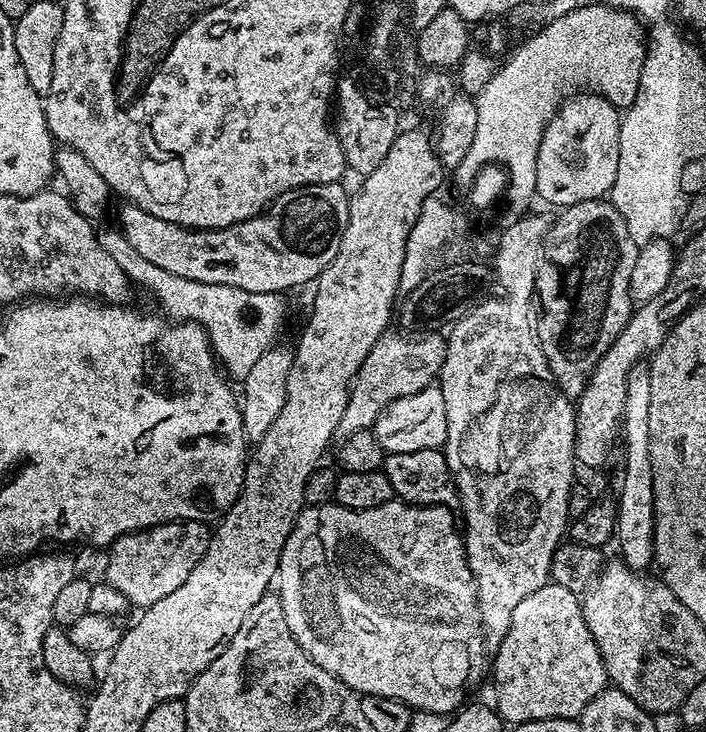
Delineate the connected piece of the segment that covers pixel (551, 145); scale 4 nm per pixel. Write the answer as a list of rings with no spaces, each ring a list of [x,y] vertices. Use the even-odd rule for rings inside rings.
[[[576,94],[571,98],[565,99],[556,112],[555,118],[544,127],[542,134],[542,142],[538,146],[538,154],[536,155],[536,195],[542,201],[548,204],[560,204],[559,206],[567,206],[569,204],[577,204],[578,202],[586,202],[587,200],[598,200],[607,197],[614,186],[614,178],[618,174],[618,142],[620,141],[620,122],[622,119],[621,109],[614,107],[610,101],[604,96],[595,94]]]

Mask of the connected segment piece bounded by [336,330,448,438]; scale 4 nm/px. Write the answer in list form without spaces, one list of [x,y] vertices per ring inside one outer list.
[[[389,330],[380,335],[370,354],[366,354],[366,362],[362,362],[358,374],[352,380],[346,411],[342,413],[342,422],[338,422],[337,437],[347,438],[369,431],[376,423],[378,414],[382,414],[390,402],[406,398],[406,394],[418,394],[418,390],[426,390],[437,383],[448,342],[436,332],[439,331],[416,330],[411,336],[408,332]]]

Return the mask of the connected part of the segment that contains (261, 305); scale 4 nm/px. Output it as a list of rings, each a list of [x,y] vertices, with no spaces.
[[[118,230],[99,233],[100,245],[118,266],[127,274],[133,285],[141,284],[156,295],[156,300],[165,308],[173,321],[195,320],[206,330],[208,340],[212,343],[212,352],[223,371],[232,378],[243,378],[250,374],[250,366],[266,354],[266,350],[277,343],[276,335],[280,332],[280,319],[284,316],[284,304],[277,293],[254,294],[238,286],[218,286],[210,282],[194,282],[190,278],[178,278],[154,262],[141,258],[134,251],[134,246]]]

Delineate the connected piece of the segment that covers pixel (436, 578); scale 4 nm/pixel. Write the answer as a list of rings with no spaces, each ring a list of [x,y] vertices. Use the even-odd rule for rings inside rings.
[[[394,498],[377,508],[344,508],[335,502],[319,506],[305,506],[296,519],[290,538],[286,538],[280,568],[274,581],[286,614],[286,626],[290,626],[292,637],[299,642],[302,650],[312,660],[322,666],[345,689],[353,688],[356,694],[394,698],[407,704],[409,709],[421,712],[443,712],[452,714],[465,703],[464,687],[468,684],[468,675],[472,672],[472,656],[468,647],[472,639],[477,639],[480,627],[480,615],[476,605],[476,583],[466,558],[464,537],[458,527],[458,520],[452,517],[453,509],[442,504],[431,504],[425,508],[404,503]]]

